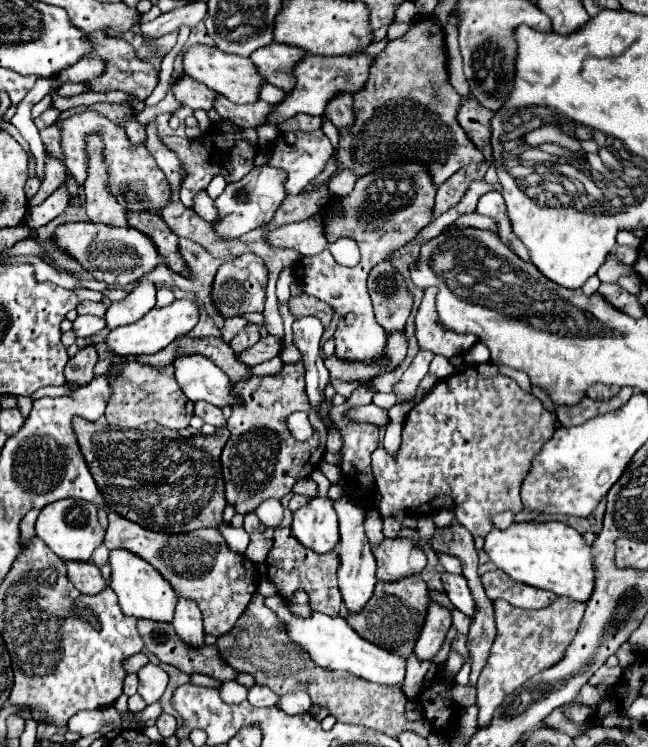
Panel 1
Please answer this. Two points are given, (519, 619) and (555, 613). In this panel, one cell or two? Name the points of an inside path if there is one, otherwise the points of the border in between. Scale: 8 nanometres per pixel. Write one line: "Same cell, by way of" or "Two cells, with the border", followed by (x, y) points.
Same cell, by way of (537, 615)

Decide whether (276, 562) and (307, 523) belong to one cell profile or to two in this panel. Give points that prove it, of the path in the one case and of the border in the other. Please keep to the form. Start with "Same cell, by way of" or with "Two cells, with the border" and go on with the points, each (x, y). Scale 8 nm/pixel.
Two cells, with the border (290, 527), (293, 537), (296, 537), (296, 540), (302, 546), (318, 554), (325, 554), (334, 550)

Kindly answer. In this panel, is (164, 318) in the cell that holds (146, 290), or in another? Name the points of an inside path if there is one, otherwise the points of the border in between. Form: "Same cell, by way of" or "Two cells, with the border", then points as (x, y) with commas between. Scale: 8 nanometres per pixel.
Two cells, with the border (110, 330), (137, 322), (150, 310), (155, 309)

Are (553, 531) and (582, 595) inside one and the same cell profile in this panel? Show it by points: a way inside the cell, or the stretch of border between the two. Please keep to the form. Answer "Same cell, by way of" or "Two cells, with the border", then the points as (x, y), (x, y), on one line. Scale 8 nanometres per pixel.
Same cell, by way of (558, 572)

